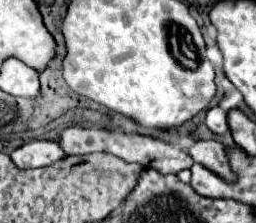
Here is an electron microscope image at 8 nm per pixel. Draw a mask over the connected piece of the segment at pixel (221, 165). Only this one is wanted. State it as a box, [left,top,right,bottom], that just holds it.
[188,139,236,181]

